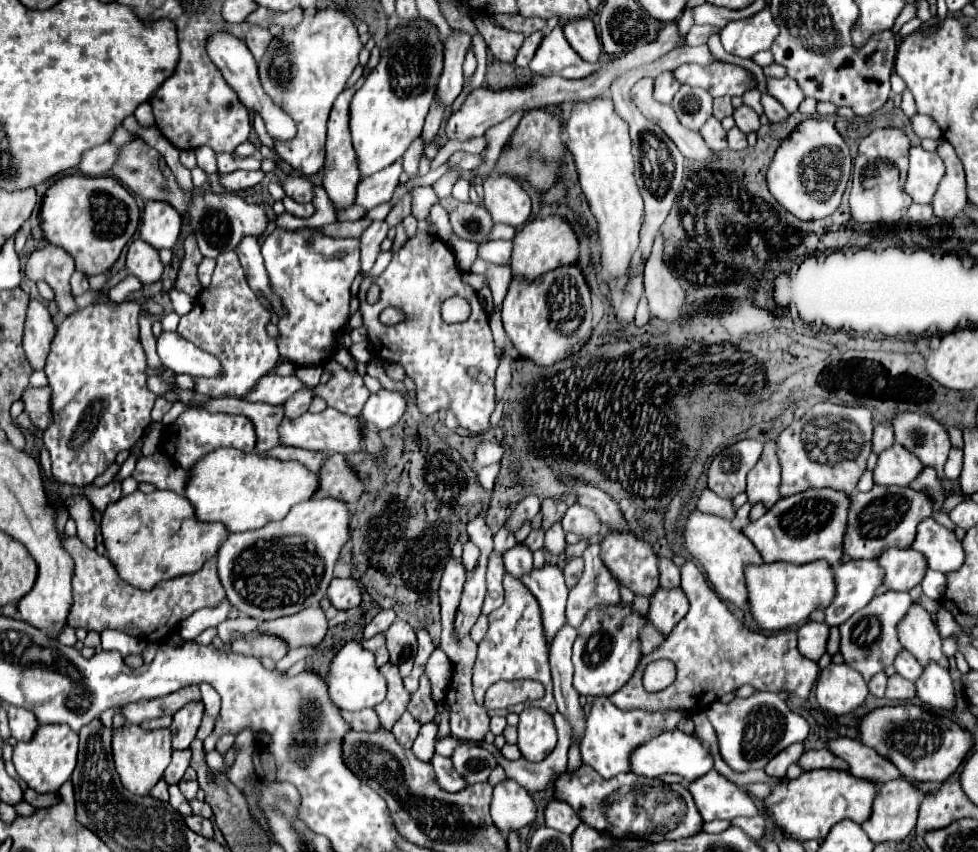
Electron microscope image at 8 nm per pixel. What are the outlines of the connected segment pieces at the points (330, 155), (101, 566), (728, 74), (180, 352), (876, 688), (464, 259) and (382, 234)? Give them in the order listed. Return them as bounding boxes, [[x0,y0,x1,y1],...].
[[323,48,379,210],[65,536,227,642],[675,60,755,98],[157,332,221,378],[869,672,887,698],[449,234,479,272],[361,222,387,272]]

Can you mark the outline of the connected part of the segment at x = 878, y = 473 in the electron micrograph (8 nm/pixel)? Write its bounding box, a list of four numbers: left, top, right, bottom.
[873,444,925,486]

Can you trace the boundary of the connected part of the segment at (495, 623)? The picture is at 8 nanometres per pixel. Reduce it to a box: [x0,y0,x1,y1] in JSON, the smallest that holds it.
[473,574,557,714]

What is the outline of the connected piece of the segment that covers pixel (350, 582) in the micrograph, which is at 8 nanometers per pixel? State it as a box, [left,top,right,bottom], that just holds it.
[327,578,361,610]

